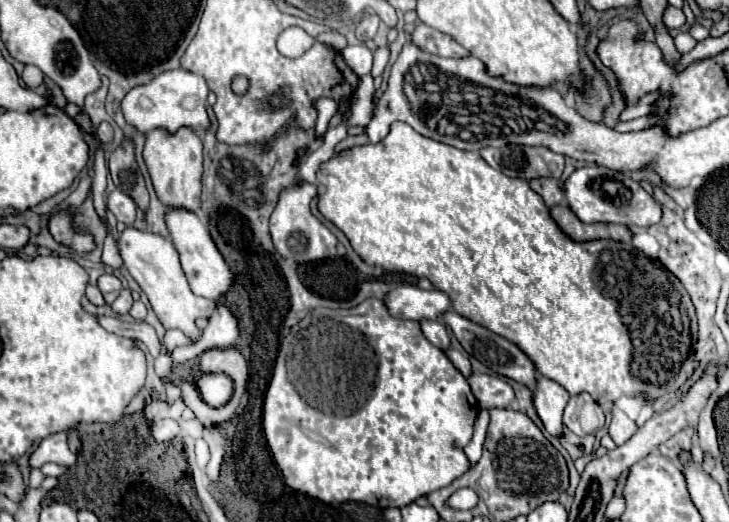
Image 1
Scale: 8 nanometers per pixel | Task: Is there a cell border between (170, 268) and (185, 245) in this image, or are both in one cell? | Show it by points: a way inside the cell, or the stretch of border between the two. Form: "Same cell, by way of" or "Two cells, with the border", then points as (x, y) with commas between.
Two cells, with the border (169, 238), (172, 240), (175, 250), (179, 253), (180, 263), (187, 275), (191, 292), (195, 296), (216, 301)

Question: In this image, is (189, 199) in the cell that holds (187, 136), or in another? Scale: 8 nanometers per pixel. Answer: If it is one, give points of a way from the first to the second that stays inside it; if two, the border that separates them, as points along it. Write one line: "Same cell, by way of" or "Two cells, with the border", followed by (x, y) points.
Same cell, by way of (186, 168)

